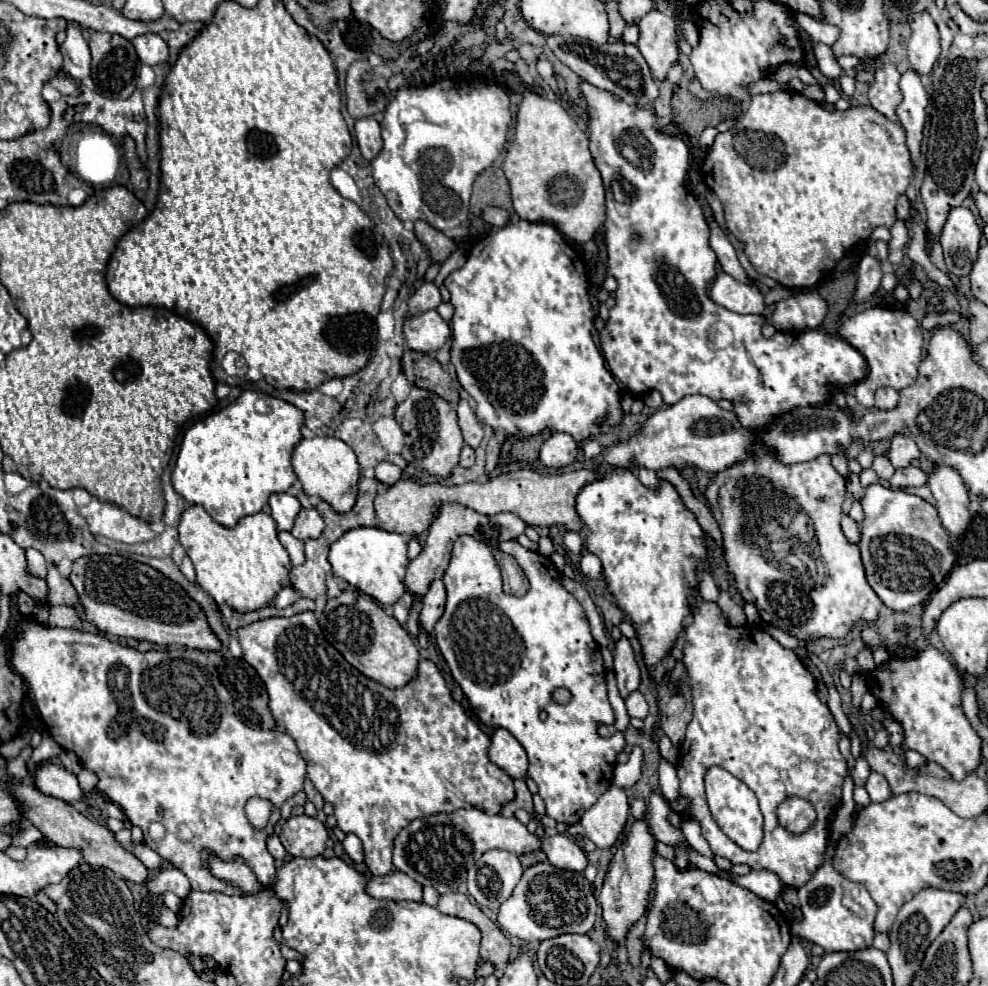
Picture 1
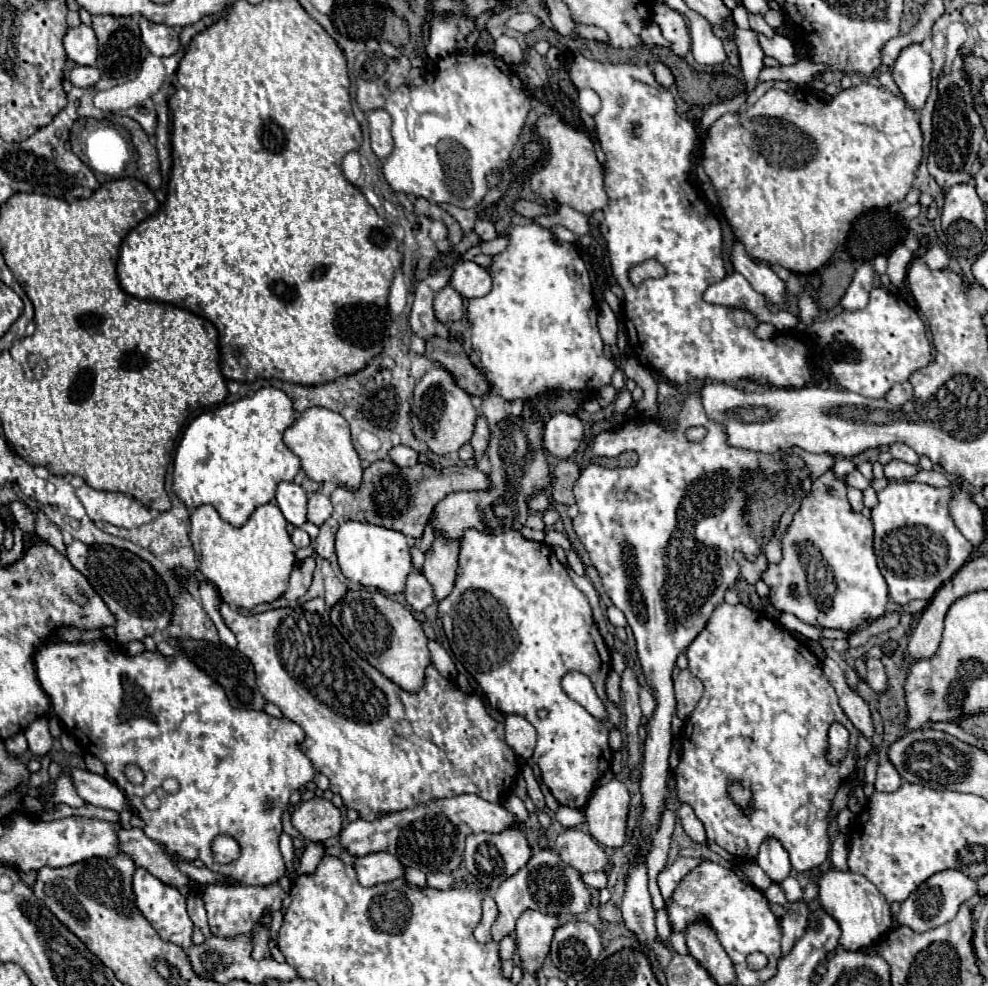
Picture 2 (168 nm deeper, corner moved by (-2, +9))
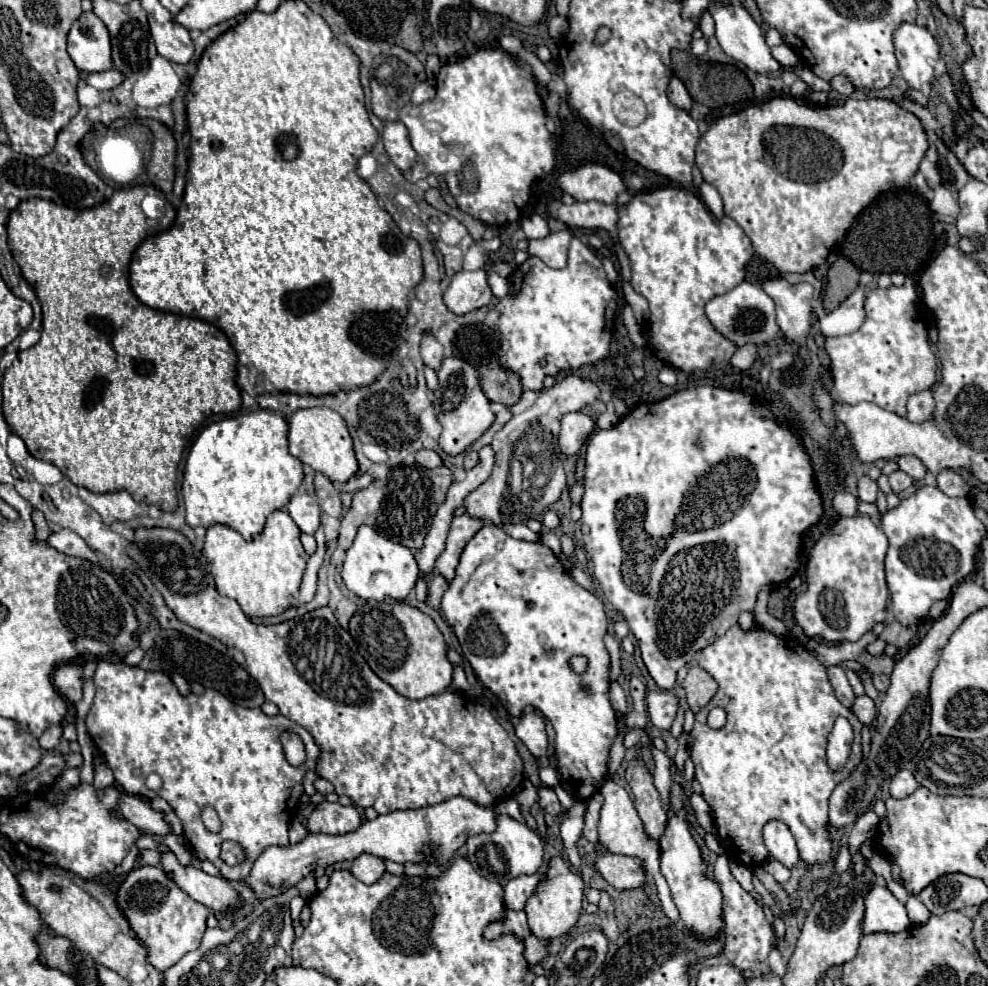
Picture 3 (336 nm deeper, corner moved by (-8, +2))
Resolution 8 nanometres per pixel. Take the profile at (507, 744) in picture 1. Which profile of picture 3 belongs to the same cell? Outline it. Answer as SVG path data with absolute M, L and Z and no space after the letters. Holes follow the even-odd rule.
M530 712L520 718L516 726L516 736L528 746L534 756L546 756L548 752L548 734L544 726L544 718L540 712Z

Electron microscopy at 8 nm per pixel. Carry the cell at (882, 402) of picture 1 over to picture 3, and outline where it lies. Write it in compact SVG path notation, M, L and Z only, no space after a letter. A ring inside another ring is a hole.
M930 390L914 394L912 398L908 398L908 416L906 418L910 422L922 424L922 422L930 420L932 414L934 414L934 398L932 398Z

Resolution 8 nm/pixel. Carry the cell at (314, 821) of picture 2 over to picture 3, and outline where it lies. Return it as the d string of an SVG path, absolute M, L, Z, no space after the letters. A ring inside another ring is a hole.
M322 802L314 808L312 816L308 818L308 830L316 834L348 834L362 824L362 814L358 806L342 806L332 802Z

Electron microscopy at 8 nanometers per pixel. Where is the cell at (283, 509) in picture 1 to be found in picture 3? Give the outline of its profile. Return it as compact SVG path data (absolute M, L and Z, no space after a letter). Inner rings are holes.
M302 492L302 494L296 494L290 498L288 502L288 514L292 516L292 520L298 524L298 528L306 534L314 534L320 526L320 516L322 516L322 510L318 506L318 502Z

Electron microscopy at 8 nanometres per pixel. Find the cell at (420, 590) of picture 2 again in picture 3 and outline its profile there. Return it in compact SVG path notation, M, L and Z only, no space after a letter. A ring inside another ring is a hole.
M436 574L430 582L428 582L428 600L426 604L430 604L432 608L440 608L440 600L442 600L442 594L446 592L448 588L448 580L440 574Z

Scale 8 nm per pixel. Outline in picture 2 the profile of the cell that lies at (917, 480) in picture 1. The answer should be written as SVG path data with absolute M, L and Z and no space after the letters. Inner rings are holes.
M892 459L888 465L884 465L884 475L890 481L908 481L918 473L918 465L910 465L898 459Z

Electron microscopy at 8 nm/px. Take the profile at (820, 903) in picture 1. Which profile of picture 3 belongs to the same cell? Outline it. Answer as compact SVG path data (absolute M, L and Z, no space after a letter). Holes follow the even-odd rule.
M874 886L866 896L866 914L864 914L864 934L872 932L902 932L910 926L906 906L886 888Z

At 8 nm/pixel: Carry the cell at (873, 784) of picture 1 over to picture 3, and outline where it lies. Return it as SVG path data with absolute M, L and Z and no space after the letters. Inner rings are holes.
M900 770L900 772L892 778L892 782L890 782L890 794L892 794L892 798L906 798L906 796L910 796L918 786L920 786L920 784L916 782L916 778L914 778L914 774L912 774L910 770Z

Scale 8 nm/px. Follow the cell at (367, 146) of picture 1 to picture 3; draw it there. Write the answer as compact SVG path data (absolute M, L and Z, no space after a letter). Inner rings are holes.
M386 122L382 142L386 146L386 152L390 160L400 170L410 170L416 164L416 152L410 144L408 128L402 122Z

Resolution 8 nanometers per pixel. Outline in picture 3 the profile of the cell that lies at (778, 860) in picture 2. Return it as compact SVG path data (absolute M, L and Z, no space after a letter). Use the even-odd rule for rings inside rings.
M770 820L764 826L764 844L766 844L770 856L780 860L788 868L792 868L800 860L794 836L788 830L788 826L780 820Z

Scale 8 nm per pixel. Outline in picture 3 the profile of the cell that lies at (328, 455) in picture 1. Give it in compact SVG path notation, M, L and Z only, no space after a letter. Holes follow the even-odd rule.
M306 408L296 410L288 418L288 444L290 454L300 458L304 464L312 466L312 470L326 474L334 484L348 482L358 472L358 462L352 448L352 436L346 428L344 418L330 408Z

